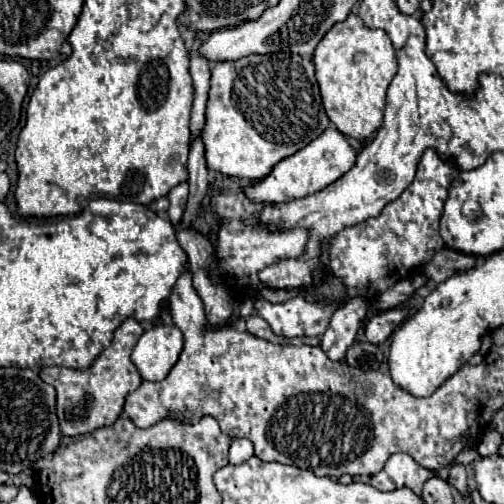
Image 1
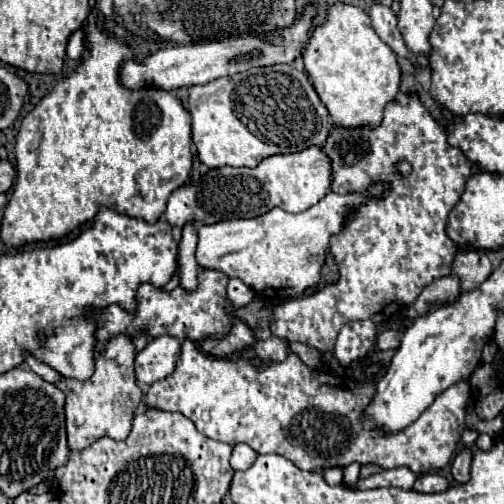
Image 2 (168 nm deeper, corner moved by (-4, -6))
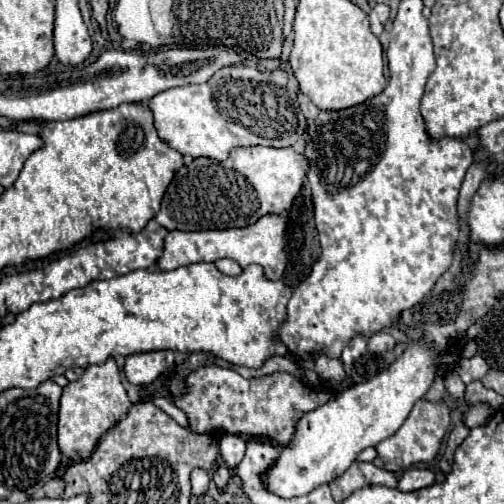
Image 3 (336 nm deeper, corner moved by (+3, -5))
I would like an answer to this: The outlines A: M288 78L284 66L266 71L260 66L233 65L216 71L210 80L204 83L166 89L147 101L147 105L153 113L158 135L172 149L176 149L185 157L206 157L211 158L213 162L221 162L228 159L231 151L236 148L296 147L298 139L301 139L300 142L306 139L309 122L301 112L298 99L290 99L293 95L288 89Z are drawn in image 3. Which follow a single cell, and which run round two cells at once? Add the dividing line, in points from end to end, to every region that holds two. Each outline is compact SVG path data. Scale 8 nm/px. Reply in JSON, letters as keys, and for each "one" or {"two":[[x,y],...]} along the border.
{"A":"one"}

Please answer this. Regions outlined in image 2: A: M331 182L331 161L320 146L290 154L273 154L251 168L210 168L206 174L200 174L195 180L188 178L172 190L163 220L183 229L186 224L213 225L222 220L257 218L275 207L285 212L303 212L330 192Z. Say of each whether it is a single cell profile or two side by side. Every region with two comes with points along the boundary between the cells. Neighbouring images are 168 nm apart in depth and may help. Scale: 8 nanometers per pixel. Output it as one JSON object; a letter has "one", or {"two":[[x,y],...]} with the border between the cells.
{"A":"one"}

